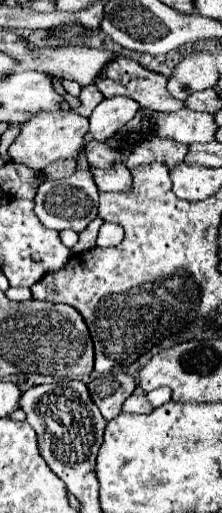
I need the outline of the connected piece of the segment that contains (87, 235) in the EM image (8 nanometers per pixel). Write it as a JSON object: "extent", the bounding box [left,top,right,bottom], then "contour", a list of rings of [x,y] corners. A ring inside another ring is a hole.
{"extent":[71,217,104,254],"contour":[[[96,217],[92,222],[90,222],[86,229],[79,233],[79,240],[76,245],[71,248],[72,252],[78,254],[96,247],[98,231],[103,223],[104,220],[99,217]]]}

